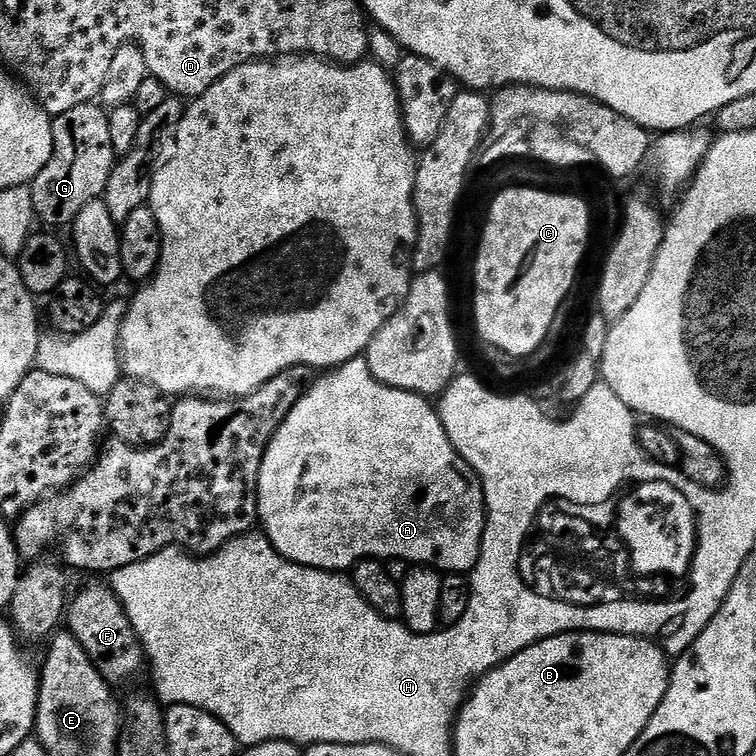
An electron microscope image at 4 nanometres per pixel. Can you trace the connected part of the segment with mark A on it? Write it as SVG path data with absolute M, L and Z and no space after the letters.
M357 358L341 364L323 373L324 376L316 385L305 391L304 397L286 414L282 426L272 435L266 446L262 466L258 474L258 517L259 527L268 541L276 547L279 556L290 562L301 564L307 568L317 568L323 572L347 573L355 568L359 560L387 561L404 559L412 566L427 566L439 569L444 574L468 574L478 562L482 550L484 527L488 521L488 511L484 501L484 487L475 470L470 467L456 452L456 447L448 440L446 426L442 426L442 418L431 399L419 396L416 392L407 392L401 388L391 388L378 378L372 376L367 359Z

